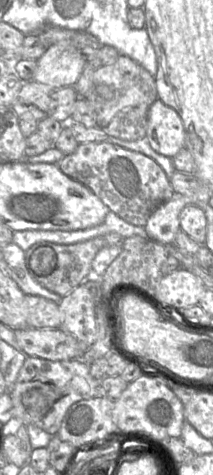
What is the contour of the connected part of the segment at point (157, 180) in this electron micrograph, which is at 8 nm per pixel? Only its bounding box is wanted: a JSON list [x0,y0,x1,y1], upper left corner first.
[57,142,175,227]

